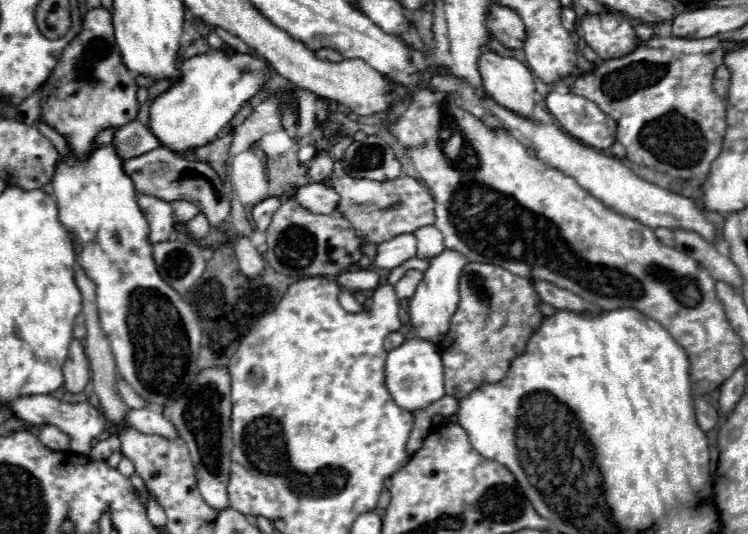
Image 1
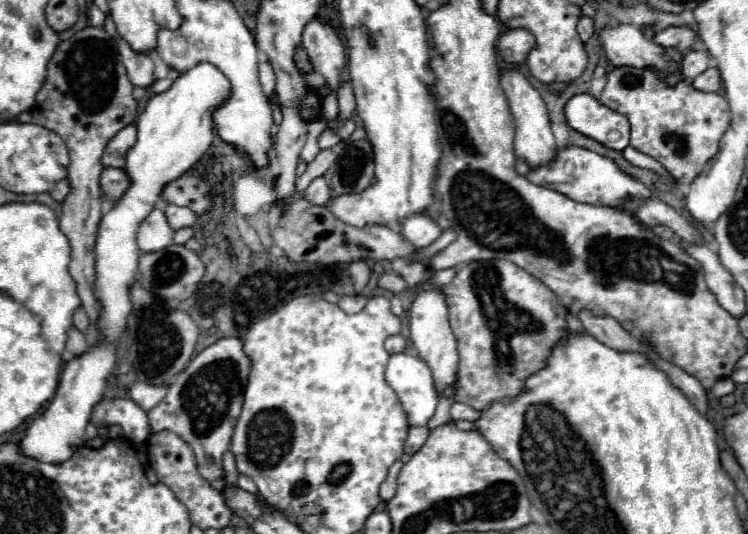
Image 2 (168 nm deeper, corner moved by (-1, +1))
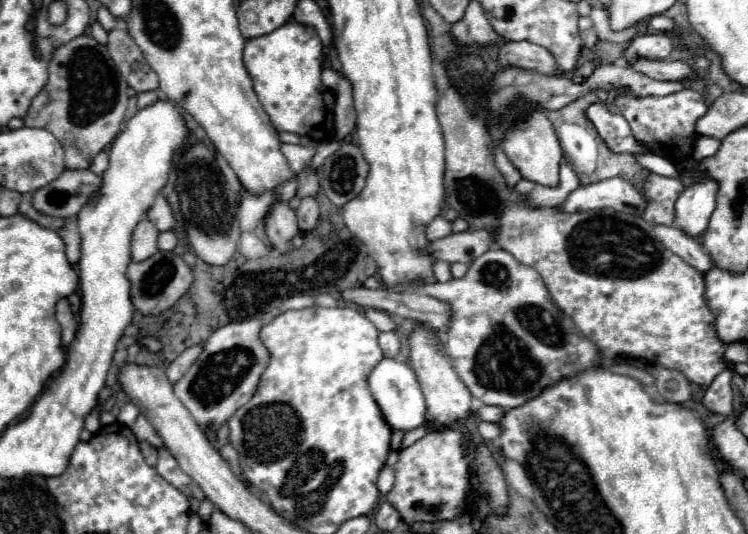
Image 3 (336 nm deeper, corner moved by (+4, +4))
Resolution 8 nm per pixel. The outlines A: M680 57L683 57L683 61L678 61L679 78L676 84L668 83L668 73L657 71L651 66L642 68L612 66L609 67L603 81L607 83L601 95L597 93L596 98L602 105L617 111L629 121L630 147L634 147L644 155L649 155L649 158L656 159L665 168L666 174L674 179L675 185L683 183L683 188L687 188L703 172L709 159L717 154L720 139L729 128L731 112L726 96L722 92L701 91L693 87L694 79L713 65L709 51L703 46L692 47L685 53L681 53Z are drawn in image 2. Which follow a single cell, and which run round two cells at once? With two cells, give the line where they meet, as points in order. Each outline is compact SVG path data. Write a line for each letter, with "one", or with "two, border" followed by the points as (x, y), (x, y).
A: one

